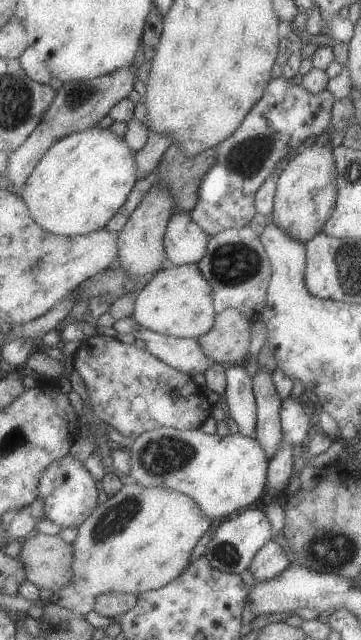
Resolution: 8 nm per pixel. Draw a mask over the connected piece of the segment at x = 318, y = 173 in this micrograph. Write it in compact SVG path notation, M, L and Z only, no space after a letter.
M310 141L299 149L299 152L288 162L280 174L273 201L271 221L284 230L288 236L300 242L312 240L316 234L322 233L328 218L336 208L337 170L333 151L325 146L315 146Z

